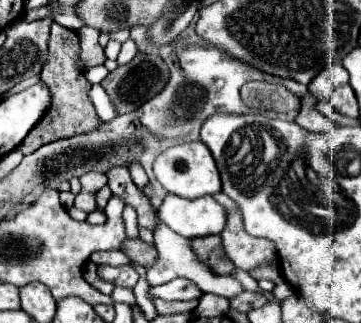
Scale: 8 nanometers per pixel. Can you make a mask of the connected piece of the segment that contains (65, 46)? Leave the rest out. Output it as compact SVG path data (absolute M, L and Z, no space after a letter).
M53 23L51 25L51 39L49 39L49 59L41 71L41 79L43 79L43 83L47 83L47 87L51 91L51 111L47 111L47 115L29 131L27 139L23 139L23 143L19 147L23 155L37 151L39 147L43 147L51 141L81 135L81 133L95 131L101 127L101 119L97 117L95 107L89 99L91 83L85 79L85 75L77 63L79 63L79 37L77 37L77 33L59 25L59 23Z

